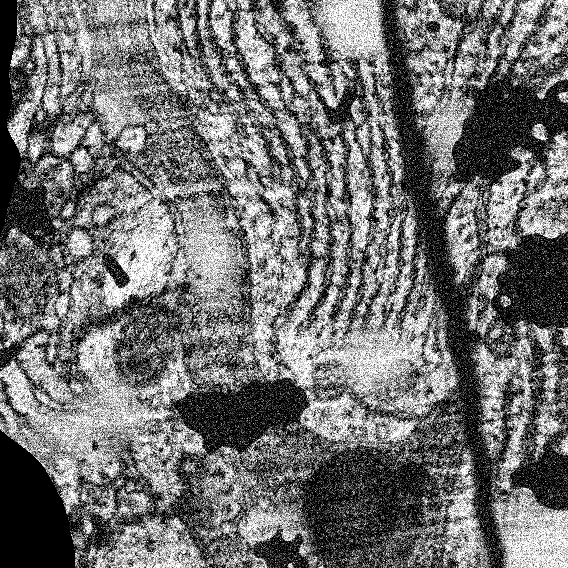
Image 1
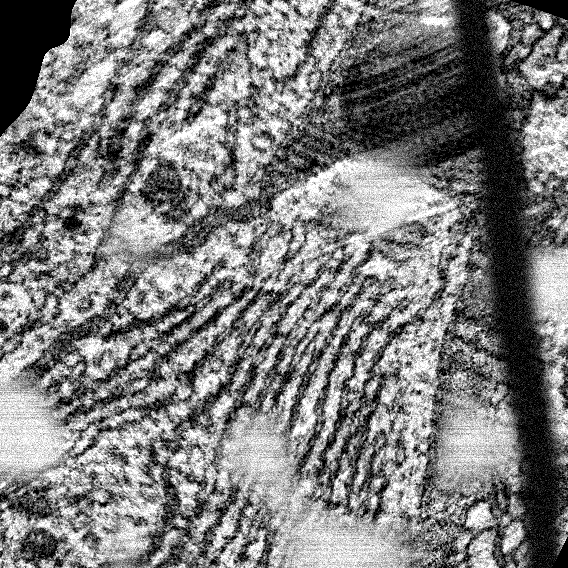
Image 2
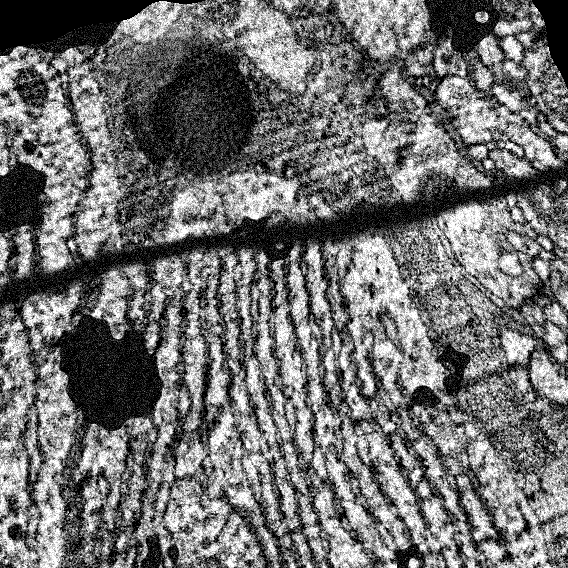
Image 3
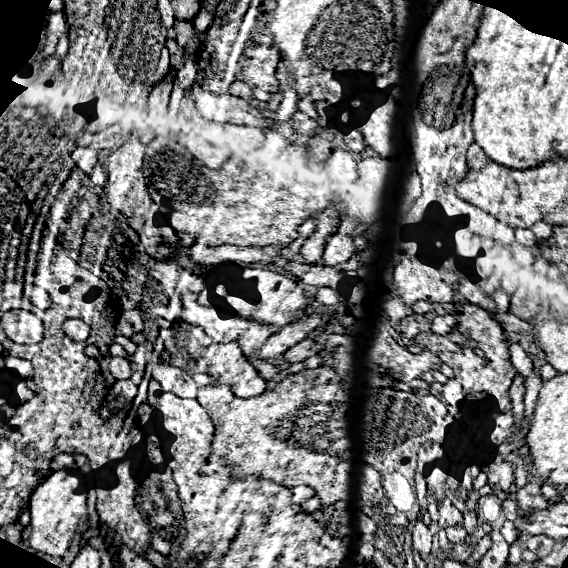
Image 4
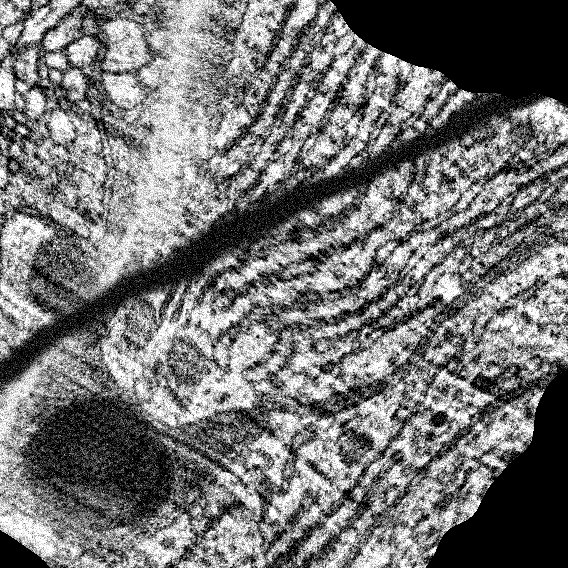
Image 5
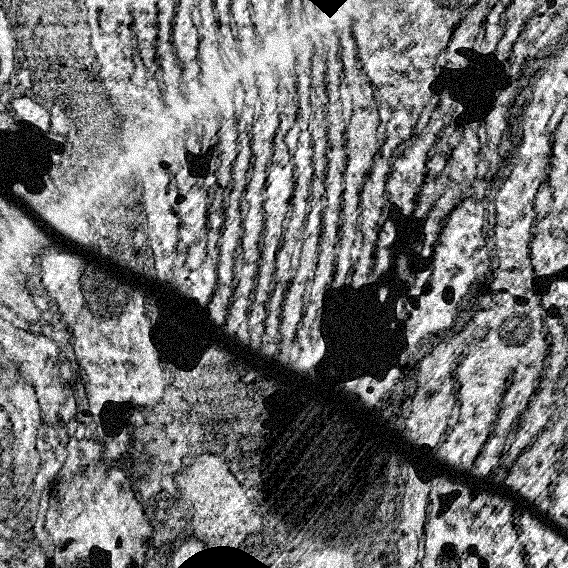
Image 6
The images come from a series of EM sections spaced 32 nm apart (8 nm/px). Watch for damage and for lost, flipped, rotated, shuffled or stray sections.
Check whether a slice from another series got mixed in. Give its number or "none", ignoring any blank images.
4

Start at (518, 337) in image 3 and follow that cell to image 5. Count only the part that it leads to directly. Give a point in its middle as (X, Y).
(123, 91)

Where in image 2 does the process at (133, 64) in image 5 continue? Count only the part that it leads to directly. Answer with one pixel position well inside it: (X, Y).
(481, 551)

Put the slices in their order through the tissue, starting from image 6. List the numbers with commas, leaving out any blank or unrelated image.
6, 1, 3, 2, 5

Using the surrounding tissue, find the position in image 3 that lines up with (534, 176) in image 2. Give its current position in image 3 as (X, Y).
(375, 49)

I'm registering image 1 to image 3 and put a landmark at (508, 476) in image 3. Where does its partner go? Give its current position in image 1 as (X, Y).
(158, 52)

